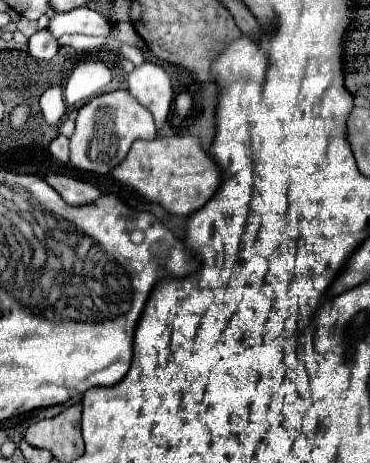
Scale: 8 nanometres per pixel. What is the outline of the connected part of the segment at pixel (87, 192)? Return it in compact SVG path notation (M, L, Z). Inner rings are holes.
M50 174L46 176L46 182L58 190L58 194L72 206L80 206L86 202L94 202L100 196L100 190L90 184L90 182L82 182L64 174Z

